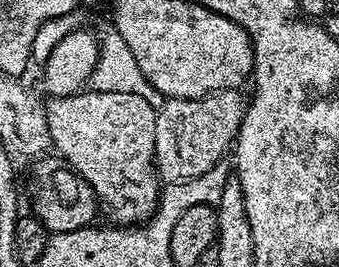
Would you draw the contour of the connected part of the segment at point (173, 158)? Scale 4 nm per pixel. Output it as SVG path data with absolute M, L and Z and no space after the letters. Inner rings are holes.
M225 88L194 100L166 99L155 130L157 174L166 185L191 182L226 159L225 151L234 147L245 117L247 100L241 94L236 88Z

